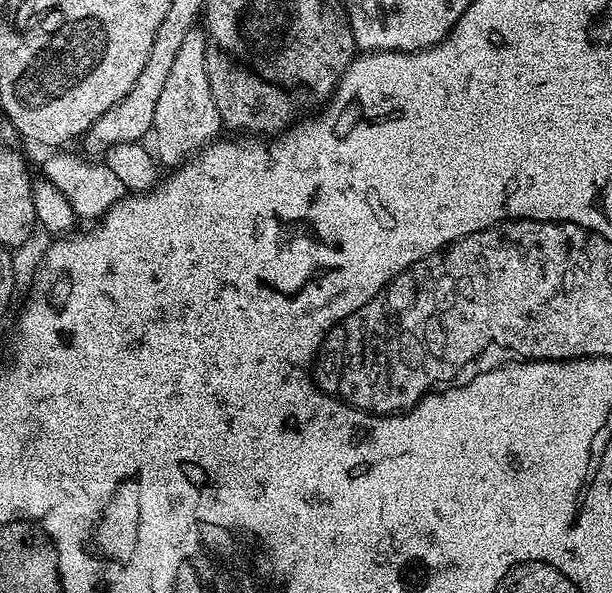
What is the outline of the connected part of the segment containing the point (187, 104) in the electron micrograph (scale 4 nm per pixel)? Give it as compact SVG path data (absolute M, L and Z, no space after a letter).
M198 25L190 28L184 35L175 62L172 63L167 82L160 91L159 102L156 103L153 115L151 134L152 138L154 137L152 147L155 158L163 166L181 165L220 134L221 117L217 111L208 75L210 68L206 61L208 50L209 40L206 31Z

